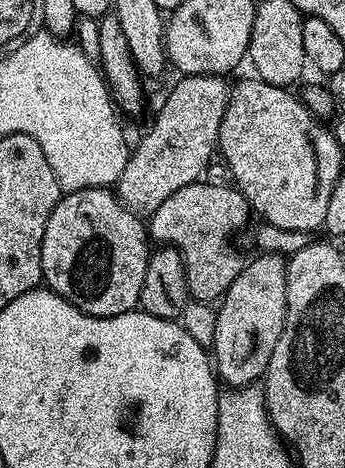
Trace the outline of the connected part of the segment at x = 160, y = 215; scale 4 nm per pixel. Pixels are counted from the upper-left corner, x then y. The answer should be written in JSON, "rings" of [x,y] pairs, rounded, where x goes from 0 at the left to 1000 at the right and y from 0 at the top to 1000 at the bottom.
{"rings":[[[565,389],[510,406],[499,423],[475,423],[475,434],[429,466],[429,504],[438,515],[470,526],[516,532],[539,571],[539,609],[554,635],[574,645],[641,643],[655,622],[681,603],[707,571],[707,553],[678,532],[678,502],[722,474],[730,464],[725,434],[687,400],[652,402],[643,393],[586,393]]]}

